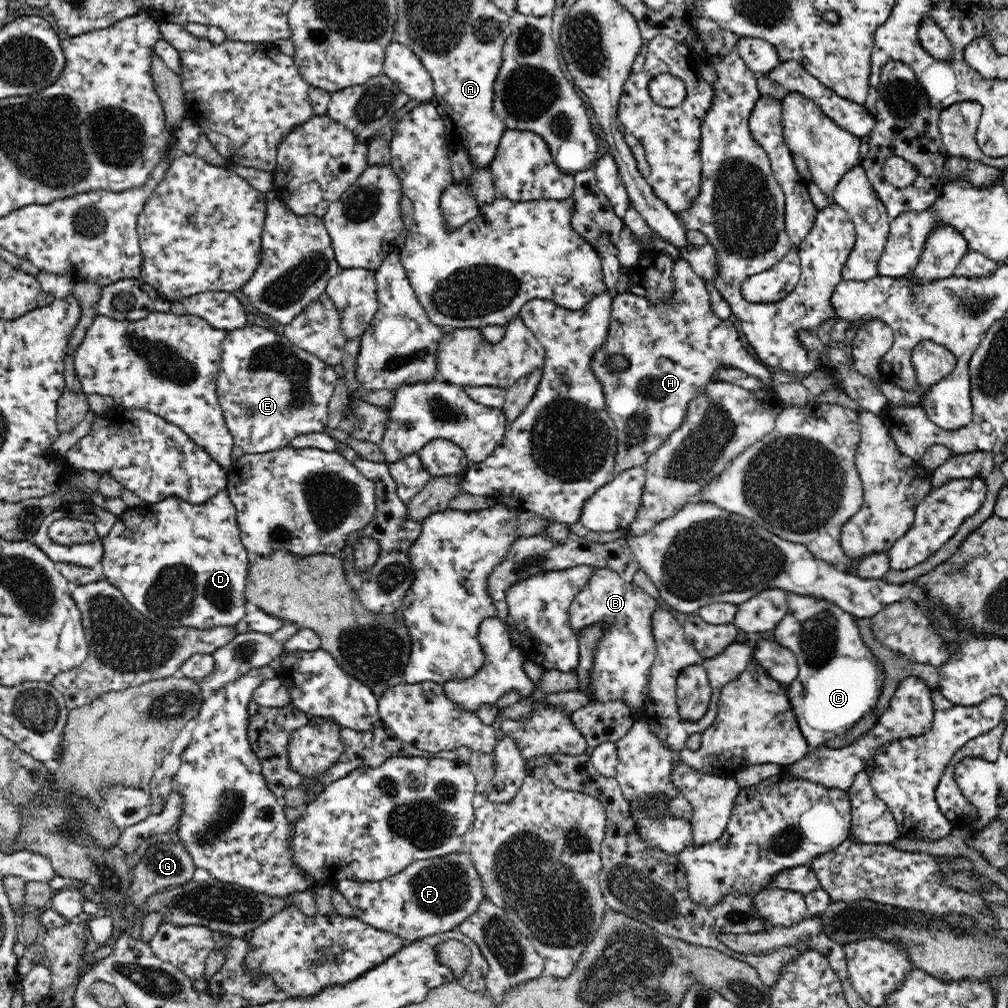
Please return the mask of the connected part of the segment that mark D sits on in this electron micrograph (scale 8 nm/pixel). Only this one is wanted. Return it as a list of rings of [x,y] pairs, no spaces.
[[[228,491],[214,494],[204,504],[190,504],[174,497],[157,503],[146,503],[125,510],[116,524],[101,538],[101,562],[104,576],[126,597],[134,610],[148,620],[166,628],[216,628],[235,626],[246,614],[245,597],[248,578],[247,550],[242,544],[237,510]]]

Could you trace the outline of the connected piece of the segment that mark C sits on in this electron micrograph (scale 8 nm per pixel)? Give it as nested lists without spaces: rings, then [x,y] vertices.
[[[787,592],[787,603],[788,612],[773,628],[773,639],[796,656],[799,671],[797,677],[787,684],[786,692],[799,729],[810,750],[813,750],[838,734],[850,730],[876,706],[884,688],[884,667],[862,641],[854,615],[844,612],[827,600],[818,600],[813,596],[794,596],[791,592]]]

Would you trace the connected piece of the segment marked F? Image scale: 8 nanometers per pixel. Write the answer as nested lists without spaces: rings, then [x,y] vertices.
[[[464,852],[417,861],[403,872],[376,883],[345,879],[337,886],[338,893],[354,909],[356,918],[373,928],[400,936],[405,943],[458,930],[485,900],[479,873]]]

